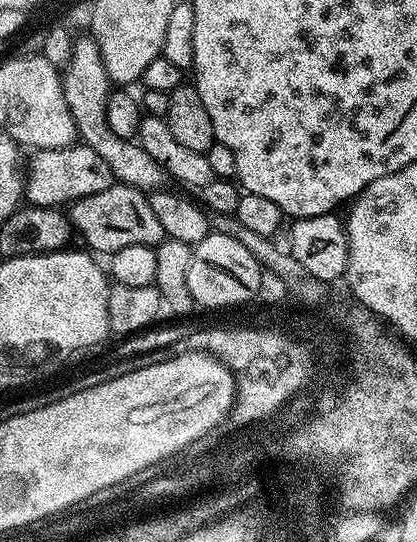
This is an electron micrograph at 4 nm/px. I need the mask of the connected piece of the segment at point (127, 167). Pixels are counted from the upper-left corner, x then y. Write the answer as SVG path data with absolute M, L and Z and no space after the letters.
M91 34L72 41L70 58L62 73L62 88L65 102L73 115L76 135L87 148L97 151L108 163L110 172L120 184L128 184L130 188L155 190L164 183L165 173L161 165L153 160L135 140L123 140L108 128L108 98L111 93L111 81L105 70L104 59L101 58L100 46Z

